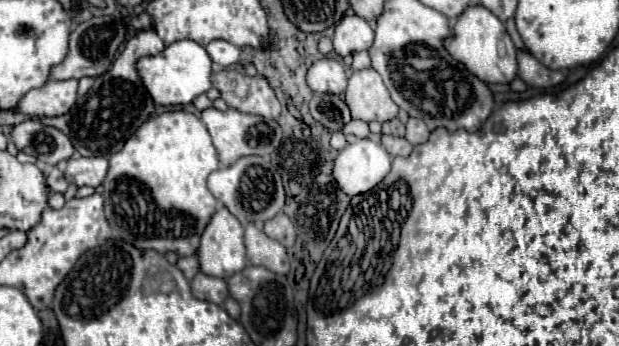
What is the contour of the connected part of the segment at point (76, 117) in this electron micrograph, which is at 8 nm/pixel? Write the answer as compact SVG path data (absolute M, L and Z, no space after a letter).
M153 30L137 32L133 38L127 40L125 50L113 62L109 72L97 76L93 90L81 96L67 114L57 118L35 118L35 120L67 134L67 138L73 142L75 150L81 156L111 156L119 152L123 144L135 134L135 130L155 114L155 102L145 90L135 64L145 56L159 54L163 48L165 44Z

